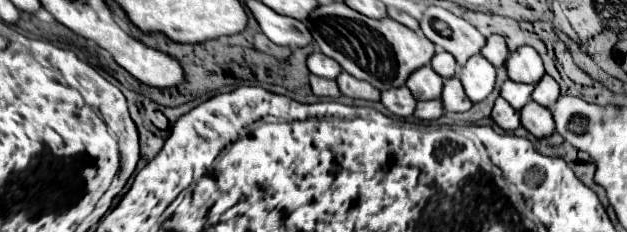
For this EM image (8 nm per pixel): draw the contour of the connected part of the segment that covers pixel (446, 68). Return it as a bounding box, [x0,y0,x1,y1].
[431,50,457,78]

